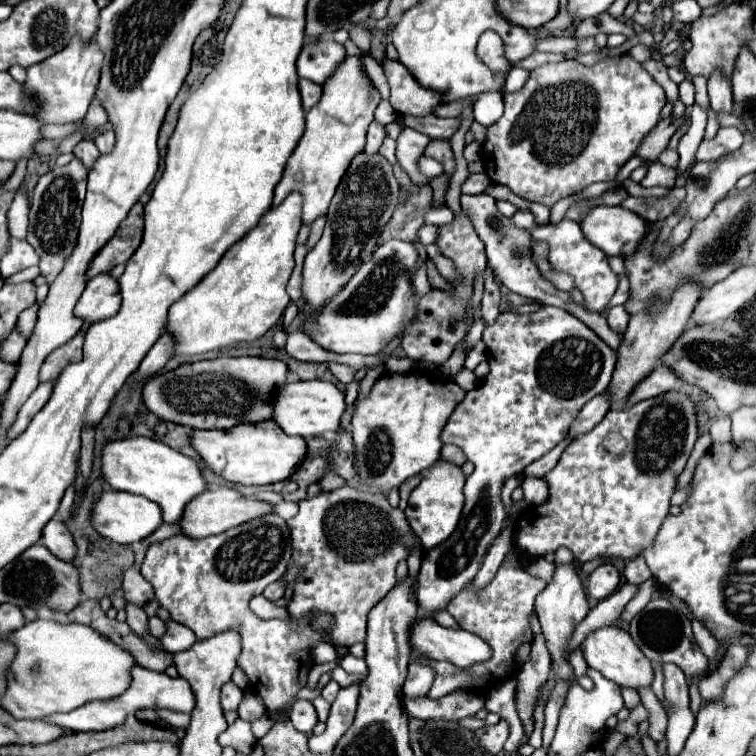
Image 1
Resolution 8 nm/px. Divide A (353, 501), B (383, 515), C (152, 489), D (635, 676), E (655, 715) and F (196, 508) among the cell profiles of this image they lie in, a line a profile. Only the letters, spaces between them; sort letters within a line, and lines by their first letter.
A B
C
D
E
F

